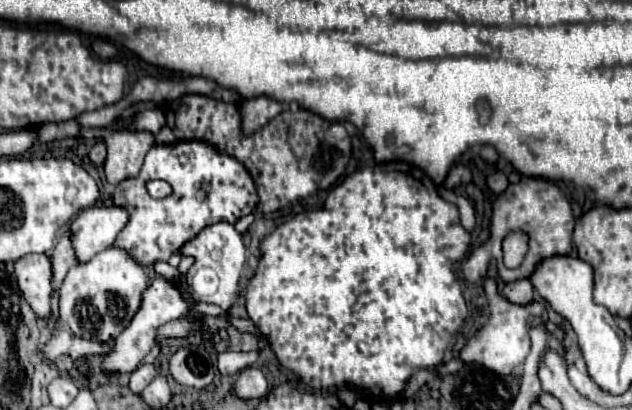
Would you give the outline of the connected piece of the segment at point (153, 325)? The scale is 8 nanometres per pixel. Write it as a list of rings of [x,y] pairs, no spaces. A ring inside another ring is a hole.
[[[156,278],[148,284],[148,288],[142,294],[142,304],[136,312],[136,316],[132,318],[132,322],[128,324],[128,328],[114,340],[114,354],[106,354],[104,356],[104,370],[112,372],[112,374],[124,374],[124,372],[132,372],[138,368],[138,364],[142,362],[142,358],[150,352],[152,344],[154,344],[154,334],[156,328],[164,322],[170,322],[174,318],[180,318],[186,312],[188,300],[184,298],[180,286],[176,280],[166,280],[166,278]]]

